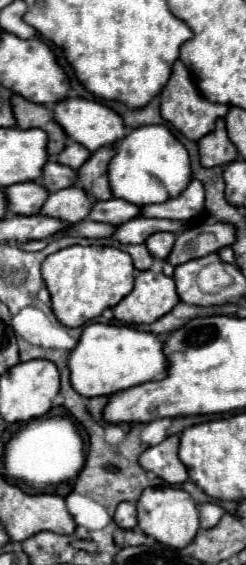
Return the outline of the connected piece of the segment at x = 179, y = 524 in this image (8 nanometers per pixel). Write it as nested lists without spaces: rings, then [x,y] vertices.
[[[176,486],[146,488],[136,502],[138,508],[138,526],[148,534],[172,548],[184,548],[190,544],[198,532],[198,510],[192,496]]]

